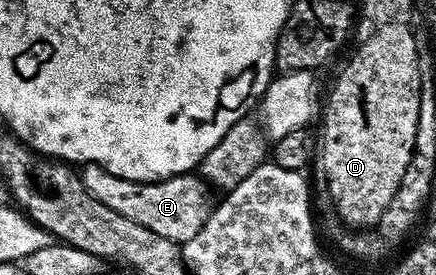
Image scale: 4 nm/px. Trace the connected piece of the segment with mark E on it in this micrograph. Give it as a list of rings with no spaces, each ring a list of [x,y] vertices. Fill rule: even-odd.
[[[88,165],[82,170],[81,176],[83,187],[101,203],[105,203],[105,207],[113,207],[113,211],[125,215],[125,219],[133,219],[141,223],[141,227],[149,227],[149,231],[170,241],[182,243],[193,239],[193,235],[205,227],[213,208],[212,190],[202,176],[194,172],[166,177],[164,181],[141,182],[113,175],[100,165]]]

